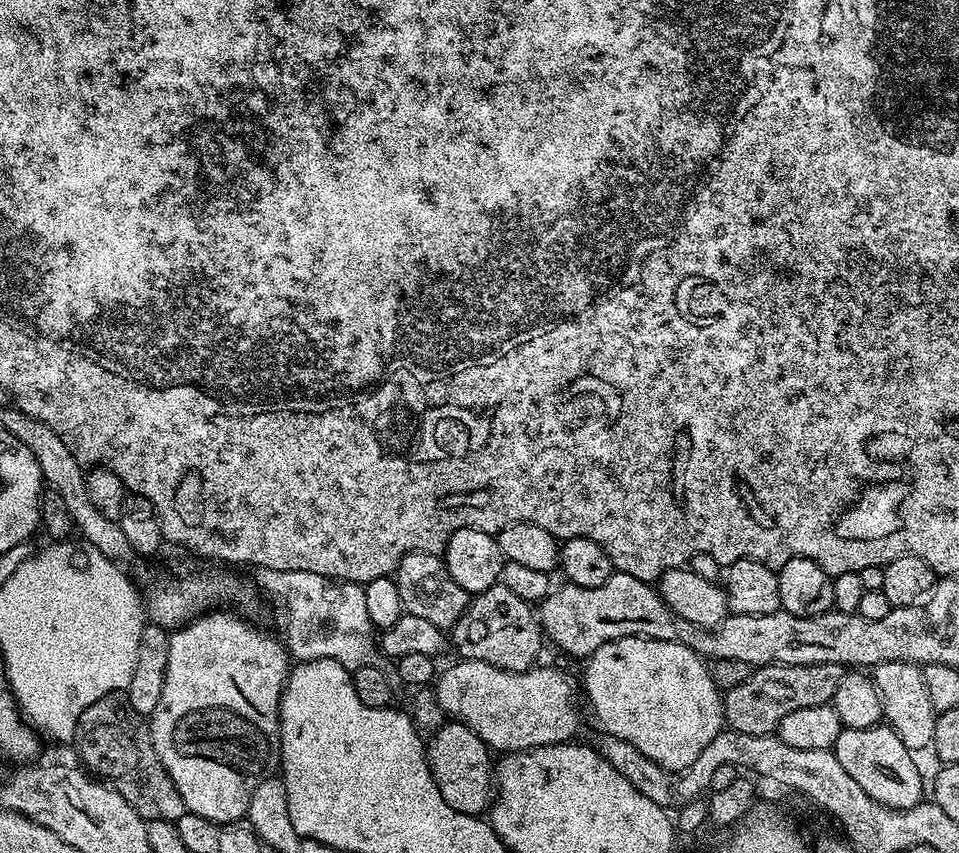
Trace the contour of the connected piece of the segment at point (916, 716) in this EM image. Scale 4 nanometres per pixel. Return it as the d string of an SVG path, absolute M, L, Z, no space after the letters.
M895 660L894 662L882 662L875 665L870 672L876 689L880 695L880 701L884 707L884 720L889 728L892 728L898 738L913 754L931 749L934 738L934 722L937 712L934 706L930 706L930 693L926 690L926 678L921 665L911 664L908 660Z

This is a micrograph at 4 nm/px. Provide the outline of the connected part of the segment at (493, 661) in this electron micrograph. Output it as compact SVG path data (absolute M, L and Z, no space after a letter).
M504 584L490 586L490 590L475 593L468 601L468 608L450 629L452 644L466 660L486 662L507 672L526 672L537 663L540 647L546 644L533 605L527 604L518 594L506 590Z

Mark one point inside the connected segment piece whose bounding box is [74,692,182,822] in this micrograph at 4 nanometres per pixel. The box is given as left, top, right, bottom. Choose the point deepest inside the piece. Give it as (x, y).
(114, 741)

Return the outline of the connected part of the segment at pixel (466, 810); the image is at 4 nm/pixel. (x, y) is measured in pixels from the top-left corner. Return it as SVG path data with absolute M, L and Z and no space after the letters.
M445 722L426 740L428 765L442 790L442 798L462 814L480 816L494 799L494 756L488 745L464 724Z

